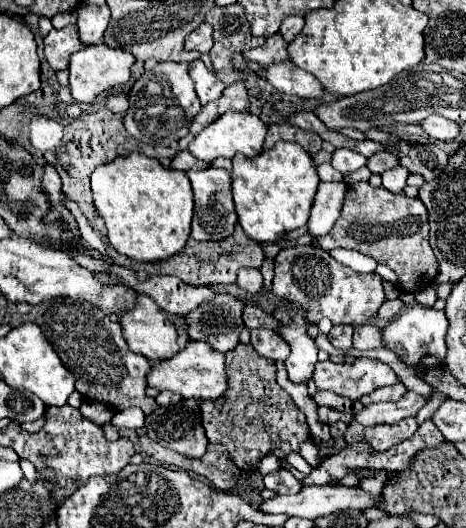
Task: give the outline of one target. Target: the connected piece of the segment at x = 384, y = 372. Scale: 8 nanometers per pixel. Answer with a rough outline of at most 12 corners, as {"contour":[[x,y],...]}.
{"contour":[[377,359],[318,361],[318,390],[351,401],[399,381]]}

